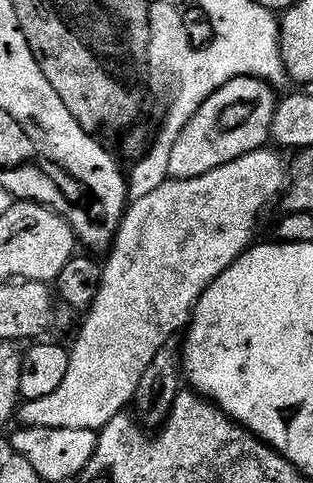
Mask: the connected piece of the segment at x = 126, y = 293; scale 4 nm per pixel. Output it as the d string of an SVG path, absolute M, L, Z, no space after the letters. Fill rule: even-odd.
M262 148L251 152L247 156L239 156L239 160L231 160L231 164L223 164L219 168L215 168L211 172L207 172L203 176L195 176L191 180L183 180L182 178L174 178L165 182L159 188L155 188L155 192L143 196L143 200L132 200L128 203L125 215L121 217L121 227L117 229L117 234L113 238L113 244L107 251L107 257L104 259L101 268L101 283L99 284L99 292L95 296L93 306L84 315L85 323L76 331L77 339L74 340L73 346L69 350L69 367L67 368L67 376L63 376L63 384L59 384L59 388L55 388L55 392L51 392L51 396L43 396L26 401L19 410L19 422L22 427L38 426L39 428L47 428L48 430L62 430L63 428L71 428L72 430L91 430L99 432L106 426L114 416L122 413L132 403L133 397L137 395L139 388L139 380L143 380L143 372L147 372L151 360L155 360L155 352L159 352L159 348L163 348L170 340L176 339L188 327L192 316L193 309L197 306L197 302L201 299L201 293L209 287L214 280L221 275L227 268L231 268L231 264L235 264L235 260L240 254L245 253L250 246L254 245L253 229L257 226L257 217L265 210L265 205L272 198L280 199L287 189L287 162L276 154L276 149Z

